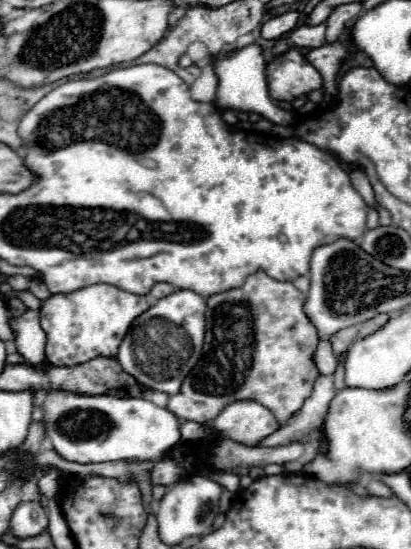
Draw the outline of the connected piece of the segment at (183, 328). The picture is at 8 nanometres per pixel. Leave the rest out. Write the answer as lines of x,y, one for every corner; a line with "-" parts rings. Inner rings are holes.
177,290
161,298
155,306
133,320
119,346
117,360
125,372
145,384
149,390
177,394
181,382
201,356
205,334
205,298
191,290

